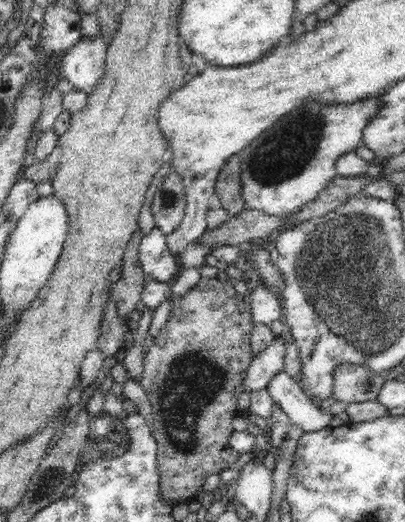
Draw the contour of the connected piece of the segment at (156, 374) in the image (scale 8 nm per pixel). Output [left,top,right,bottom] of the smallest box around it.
[141,277,254,504]

